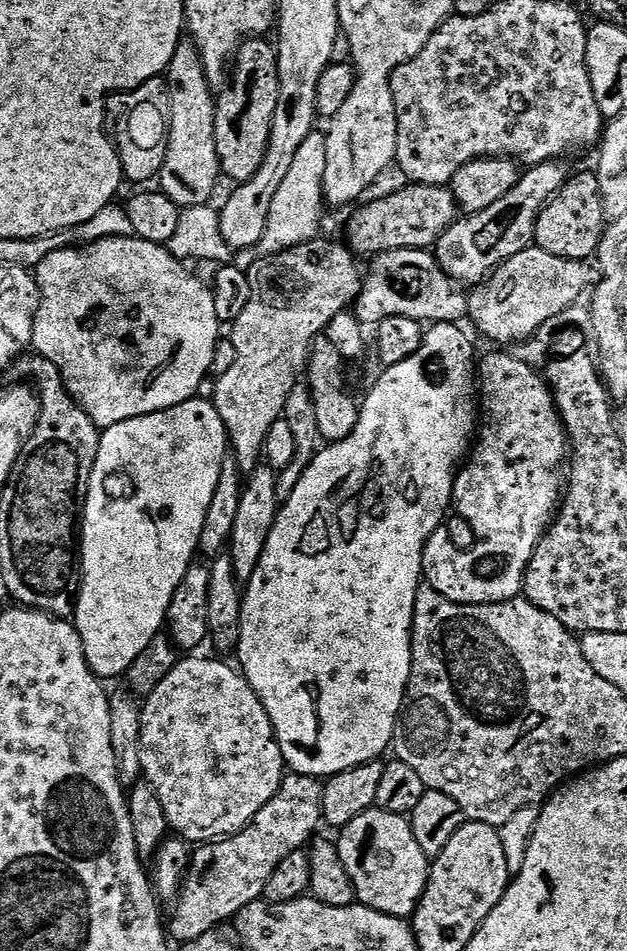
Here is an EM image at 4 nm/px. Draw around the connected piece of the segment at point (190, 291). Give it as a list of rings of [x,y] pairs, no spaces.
[[[132,236],[110,237],[94,241],[92,244],[60,249],[56,253],[46,255],[46,258],[42,259],[42,262],[34,269],[36,284],[40,287],[40,305],[38,314],[34,318],[31,351],[49,360],[59,370],[69,396],[79,404],[81,410],[92,419],[97,428],[103,430],[118,422],[126,422],[130,418],[164,412],[167,408],[185,404],[197,395],[195,392],[199,390],[200,383],[207,378],[208,371],[216,360],[216,343],[220,340],[222,322],[214,310],[211,287],[199,275],[191,276],[184,268],[187,267],[176,260],[165,245]]]

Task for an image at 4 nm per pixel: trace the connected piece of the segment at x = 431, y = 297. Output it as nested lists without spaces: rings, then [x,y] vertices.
[[[426,248],[390,250],[373,255],[371,260],[372,277],[363,281],[354,305],[354,313],[362,325],[377,326],[395,316],[419,322],[454,324],[468,316],[469,293],[444,273],[436,261],[435,251]]]

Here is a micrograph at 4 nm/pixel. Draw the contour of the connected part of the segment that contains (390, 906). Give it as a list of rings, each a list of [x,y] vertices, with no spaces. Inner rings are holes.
[[[373,810],[358,814],[354,822],[339,829],[338,847],[342,866],[354,882],[359,903],[382,914],[411,917],[428,885],[430,858],[418,846],[411,823],[398,814]]]

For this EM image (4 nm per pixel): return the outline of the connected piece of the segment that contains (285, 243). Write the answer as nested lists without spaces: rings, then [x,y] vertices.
[[[315,130],[294,155],[293,163],[270,205],[266,228],[260,242],[253,248],[237,251],[232,259],[234,268],[247,273],[262,257],[284,252],[319,235],[322,206],[325,207],[326,204],[323,198],[325,168],[325,135]]]

